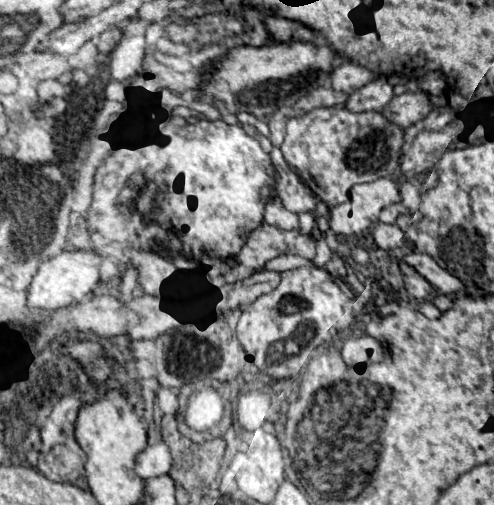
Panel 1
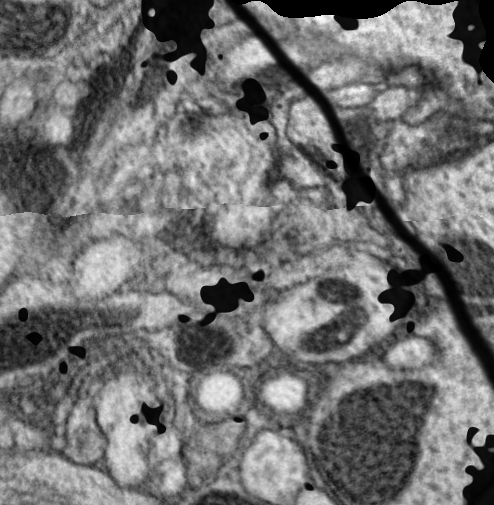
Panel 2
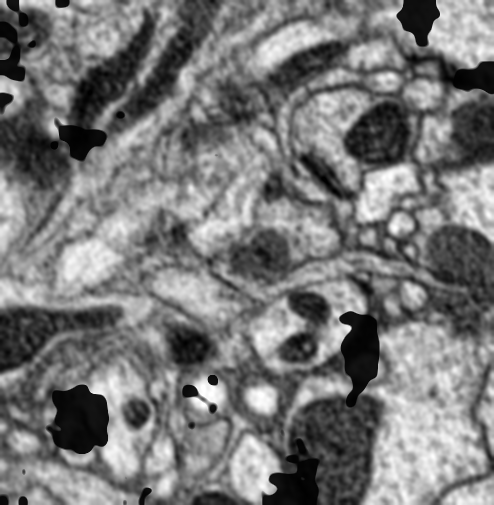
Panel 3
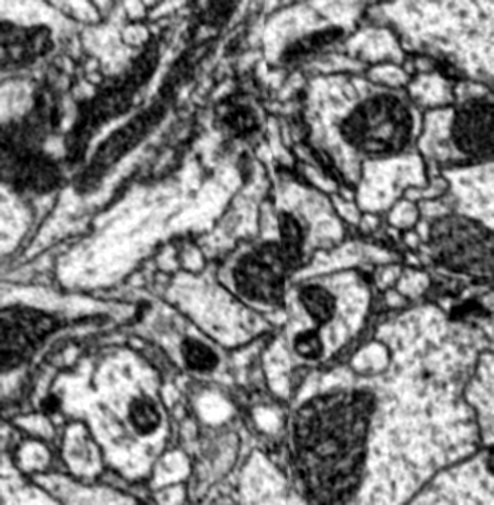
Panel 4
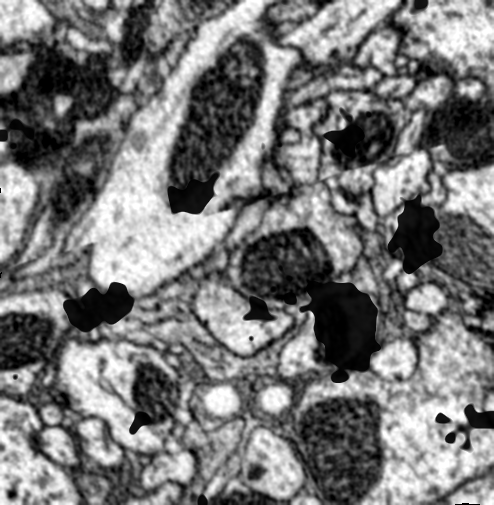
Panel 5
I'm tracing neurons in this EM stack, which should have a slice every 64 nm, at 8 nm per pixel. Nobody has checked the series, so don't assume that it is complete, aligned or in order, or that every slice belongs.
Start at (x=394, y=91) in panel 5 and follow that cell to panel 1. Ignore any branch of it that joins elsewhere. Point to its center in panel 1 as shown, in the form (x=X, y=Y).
(x=376, y=95)

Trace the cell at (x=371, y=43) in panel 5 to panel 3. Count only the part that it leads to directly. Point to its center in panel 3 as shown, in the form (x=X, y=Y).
(x=368, y=54)

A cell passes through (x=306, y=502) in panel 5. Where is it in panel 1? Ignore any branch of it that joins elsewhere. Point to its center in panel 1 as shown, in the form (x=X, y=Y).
(x=290, y=504)

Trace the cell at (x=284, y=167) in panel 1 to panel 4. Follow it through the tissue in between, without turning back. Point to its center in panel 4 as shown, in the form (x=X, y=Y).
(x=303, y=152)

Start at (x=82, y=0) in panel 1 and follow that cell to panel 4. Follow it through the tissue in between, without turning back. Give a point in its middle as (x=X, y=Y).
(x=75, y=4)

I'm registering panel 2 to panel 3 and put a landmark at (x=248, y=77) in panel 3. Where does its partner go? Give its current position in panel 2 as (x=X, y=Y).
(x=237, y=73)

